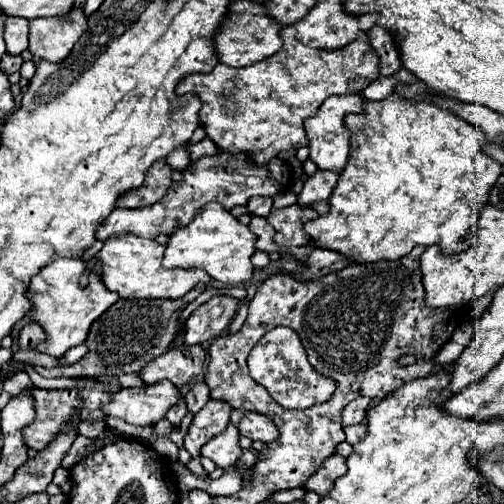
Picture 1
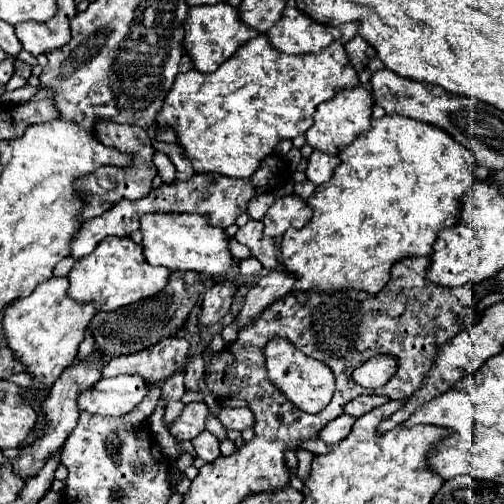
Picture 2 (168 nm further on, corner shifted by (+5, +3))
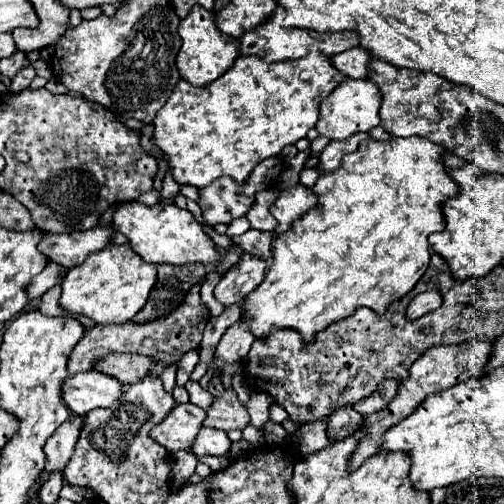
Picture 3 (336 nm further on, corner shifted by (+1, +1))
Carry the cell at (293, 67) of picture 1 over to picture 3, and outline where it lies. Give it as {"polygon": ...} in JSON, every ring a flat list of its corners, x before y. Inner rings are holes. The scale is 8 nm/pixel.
{"polygon":[[323,53,307,55,307,57,301,57,301,59,295,59,295,61,279,61,279,63,265,63,265,61,261,61,259,57,241,55,241,57,233,63,233,67,231,67,229,71,225,71,217,81,209,83,207,87,193,87,191,83,181,81,181,83,173,89,169,101,157,111,157,117,153,119,153,127,155,127,155,131,153,131,153,145,157,145,157,147,167,155,171,175,173,175,173,179,175,179,179,185,193,185,193,187,197,187,197,189,203,189,203,187,207,187,213,179,223,177,223,175,229,175,229,177,235,179,237,183,243,183,259,161,263,161,263,159,267,159,267,157,273,157,273,155,279,155,283,147,293,145,293,143,297,143,299,139,307,137,307,131,313,129,315,123,319,121,319,103,321,103,343,79,345,79,345,75,343,75,341,71,337,71,337,69,329,63,329,57,323,55]]}

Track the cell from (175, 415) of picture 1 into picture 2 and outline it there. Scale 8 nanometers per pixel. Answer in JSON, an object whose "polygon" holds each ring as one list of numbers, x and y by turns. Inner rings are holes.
{"polygon":[[177,373,177,375,171,375,163,385,161,385,161,399,165,403,171,403,171,401,179,401,185,393,185,387,183,387,183,373]]}

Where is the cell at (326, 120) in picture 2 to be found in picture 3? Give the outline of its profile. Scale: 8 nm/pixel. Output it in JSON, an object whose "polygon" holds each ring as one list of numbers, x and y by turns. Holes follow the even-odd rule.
{"polygon":[[343,79,341,85,325,97,319,105,319,121,315,129,319,135,327,135,329,139,347,139,359,132,368,132,379,125,379,107,381,107,381,93,371,79]]}

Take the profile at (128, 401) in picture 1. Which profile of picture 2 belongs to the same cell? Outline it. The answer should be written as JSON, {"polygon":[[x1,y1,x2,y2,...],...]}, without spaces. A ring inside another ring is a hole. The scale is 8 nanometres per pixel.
{"polygon":[[119,375,113,379,101,379,95,383,93,389,85,391,77,401,79,409,97,413,97,415,109,415,109,417,121,417,141,399,145,399,145,393,149,391,149,385,145,379,139,379,137,375]]}

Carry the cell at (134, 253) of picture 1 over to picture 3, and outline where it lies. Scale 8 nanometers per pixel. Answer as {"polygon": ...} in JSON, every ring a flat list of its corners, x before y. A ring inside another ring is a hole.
{"polygon":[[107,245,105,249,91,253,81,265,73,267,67,271,63,283,61,283,61,297,59,297,59,307,63,307,65,311,73,313,73,315,83,315,93,319,97,325,105,325,105,323,125,323,129,319,133,319,145,305,147,295,151,291,151,287,155,285,157,279,157,267,149,265,147,261,141,261,141,257,137,253,131,251,129,245]]}

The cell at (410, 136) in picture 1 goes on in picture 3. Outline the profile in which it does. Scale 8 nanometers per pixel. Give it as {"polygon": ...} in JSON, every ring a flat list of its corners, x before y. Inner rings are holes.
{"polygon":[[393,137,389,143,367,139,359,145,359,149,355,153,349,153,341,159,339,169,335,169,333,173,321,173,319,179,317,179,317,185,315,185,317,187,317,197,319,197,317,205,309,213,305,213,299,221,295,221,289,231,285,231,281,235,275,235,271,267,269,267,263,283,243,299,241,319,247,323,247,329,255,335,255,339,265,339,273,329,293,329,301,335,301,339,305,343,313,343,315,335,319,331,325,331,329,325,353,315,357,307,371,307,375,313,381,315,381,313,387,311,387,307,393,301,405,297,415,287,415,283,421,279,425,269,429,267,431,253,429,253,427,237,433,231,443,231,445,229,445,221,443,221,443,215,441,215,441,205,443,205,445,199,453,197,457,193,457,183,449,177,449,171,443,165,443,153,445,153,445,149,441,145,435,145,435,143,431,143,427,139,421,139,421,137,409,137,409,139]]}

